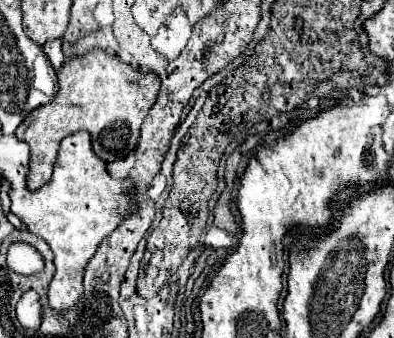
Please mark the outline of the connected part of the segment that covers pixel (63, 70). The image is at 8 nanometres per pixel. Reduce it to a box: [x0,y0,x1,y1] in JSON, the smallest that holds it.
[16,47,160,189]

